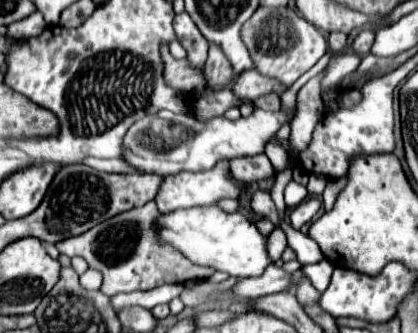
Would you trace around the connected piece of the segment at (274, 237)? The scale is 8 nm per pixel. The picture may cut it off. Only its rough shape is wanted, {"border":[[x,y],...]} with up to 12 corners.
{"border":[[276,228],[270,234],[270,248],[274,254],[286,250],[286,234]]}

